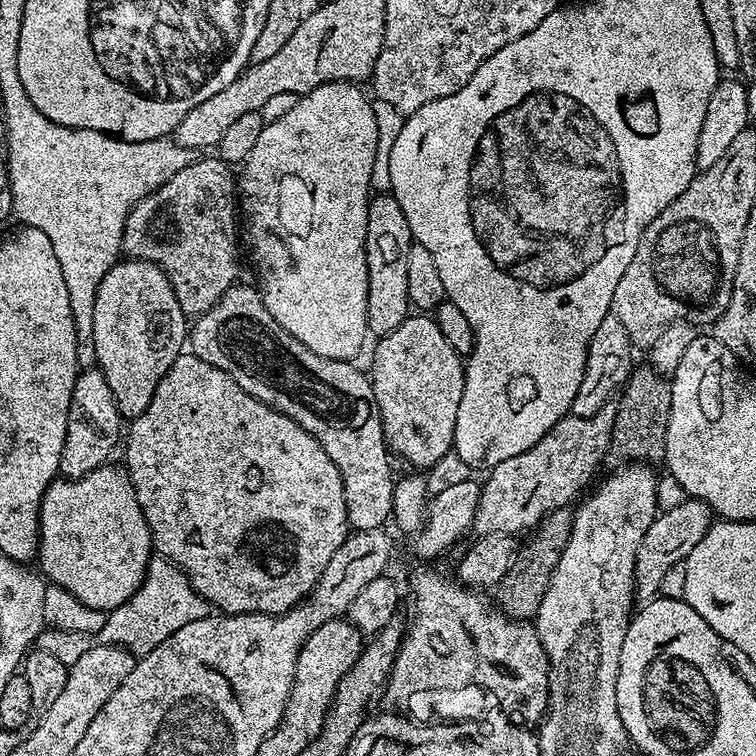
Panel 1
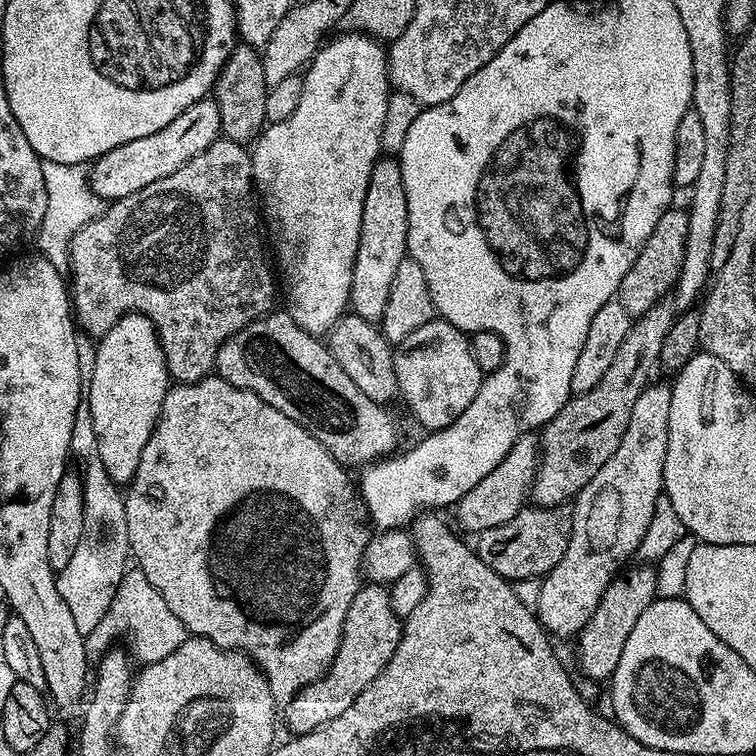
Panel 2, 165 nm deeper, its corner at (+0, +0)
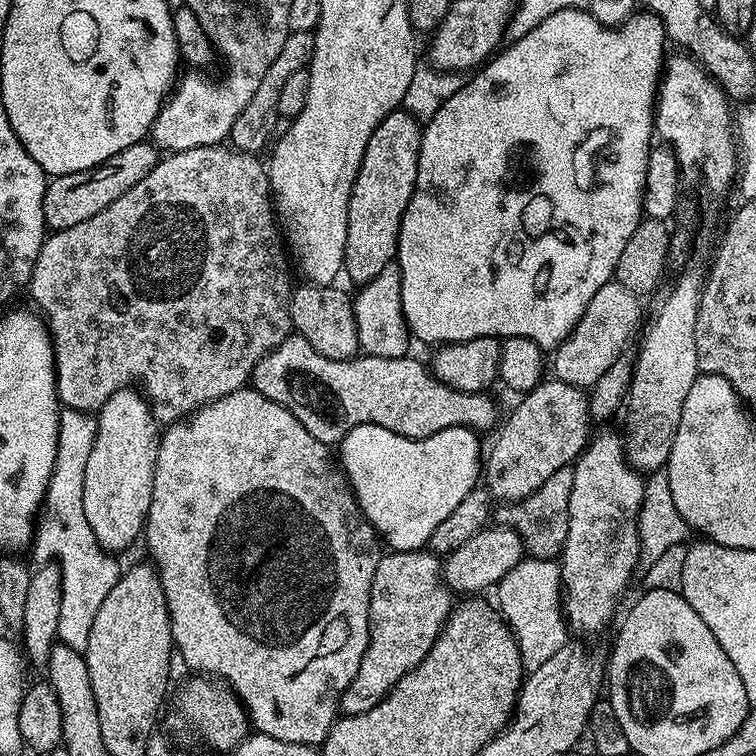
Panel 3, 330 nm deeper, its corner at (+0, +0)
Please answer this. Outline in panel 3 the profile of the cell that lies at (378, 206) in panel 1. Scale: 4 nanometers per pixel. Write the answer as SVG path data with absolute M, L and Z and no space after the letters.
M397 110L386 114L378 126L374 126L374 134L370 134L370 142L366 142L366 154L362 154L362 166L358 166L358 174L354 178L354 190L350 190L350 210L346 226L346 250L344 251L343 275L349 276L356 286L370 282L370 278L378 278L382 270L396 259L400 223L406 214L406 206L416 189L418 178L418 158L420 157L421 121L412 117L411 111Z

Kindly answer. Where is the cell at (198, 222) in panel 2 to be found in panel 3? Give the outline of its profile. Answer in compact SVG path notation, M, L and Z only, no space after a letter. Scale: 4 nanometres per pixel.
M227 143L198 146L194 150L165 155L157 159L154 170L150 170L138 186L130 186L130 190L126 190L122 198L110 202L106 210L98 210L94 218L86 218L86 222L78 222L78 226L70 226L61 232L52 232L45 239L26 288L32 291L32 300L37 304L35 307L52 335L52 353L56 359L56 399L65 409L96 414L110 394L119 388L139 386L150 401L152 415L157 421L164 426L174 424L197 412L202 405L245 387L251 381L254 366L258 366L267 352L274 351L290 335L293 331L290 302L294 287L292 276L288 273L290 256L274 211L268 170L265 161L260 159L259 155L242 152Z

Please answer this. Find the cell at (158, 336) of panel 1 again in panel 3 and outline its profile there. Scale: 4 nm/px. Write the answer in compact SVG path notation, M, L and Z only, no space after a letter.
M135 387L119 388L100 408L95 417L96 441L90 458L86 461L86 482L82 486L82 506L94 538L109 554L120 554L123 548L141 539L144 523L150 510L150 498L154 490L154 466L158 458L161 433L158 421L152 415L151 403Z

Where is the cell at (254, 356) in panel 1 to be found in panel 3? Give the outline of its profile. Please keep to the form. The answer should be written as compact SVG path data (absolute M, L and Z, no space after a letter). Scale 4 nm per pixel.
M290 334L274 351L267 352L258 362L258 366L254 366L250 384L258 394L270 398L270 402L278 402L278 406L290 410L290 414L294 414L294 418L298 418L298 422L302 422L302 426L306 426L306 430L310 430L310 434L318 438L318 442L329 446L339 445L345 434L365 426L393 432L411 440L448 432L451 428L471 428L484 434L487 428L497 427L496 404L488 397L487 391L463 392L451 388L433 375L427 363L419 364L412 359L411 355L378 358L360 354L350 360L335 360L326 358L326 354L318 354L318 350L314 350L314 346L306 342L306 338Z

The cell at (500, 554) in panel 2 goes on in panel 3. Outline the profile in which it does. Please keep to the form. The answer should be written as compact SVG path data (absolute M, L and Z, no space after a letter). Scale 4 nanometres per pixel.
M572 468L554 470L534 494L521 500L504 502L495 509L494 520L497 525L513 528L524 543L524 551L534 559L556 560L564 549L566 530L570 526L570 490L574 490Z

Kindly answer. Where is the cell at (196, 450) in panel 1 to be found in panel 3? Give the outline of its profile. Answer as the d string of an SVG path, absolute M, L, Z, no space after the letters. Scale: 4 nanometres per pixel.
M251 386L242 387L234 394L226 394L222 398L212 400L210 403L202 405L191 416L177 420L176 423L167 425L163 429L158 446L158 458L154 466L154 490L150 498L150 510L142 533L142 544L148 547L148 552L152 555L150 557L151 563L162 582L162 590L172 623L172 642L175 651L180 652L182 658L186 658L189 669L196 674L207 674L209 677L219 678L227 684L244 705L251 727L259 735L278 738L282 742L290 742L291 744L311 744L313 746L323 745L328 731L338 719L337 698L344 693L346 686L350 686L350 682L354 682L354 674L358 674L358 666L362 666L362 658L368 649L368 635L370 634L370 590L374 582L374 570L378 570L378 562L382 555L382 544L378 539L376 529L365 518L364 511L360 509L360 502L356 499L356 493L352 491L352 486L348 482L348 477L344 475L341 465L334 459L333 453L331 456L328 452L331 452L329 445L318 442L318 438L314 438L314 434L310 434L310 430L306 430L306 426L302 426L302 422L298 422L298 418L294 418L294 414L290 414L290 410L278 406L278 402L270 402L270 398L258 394Z

